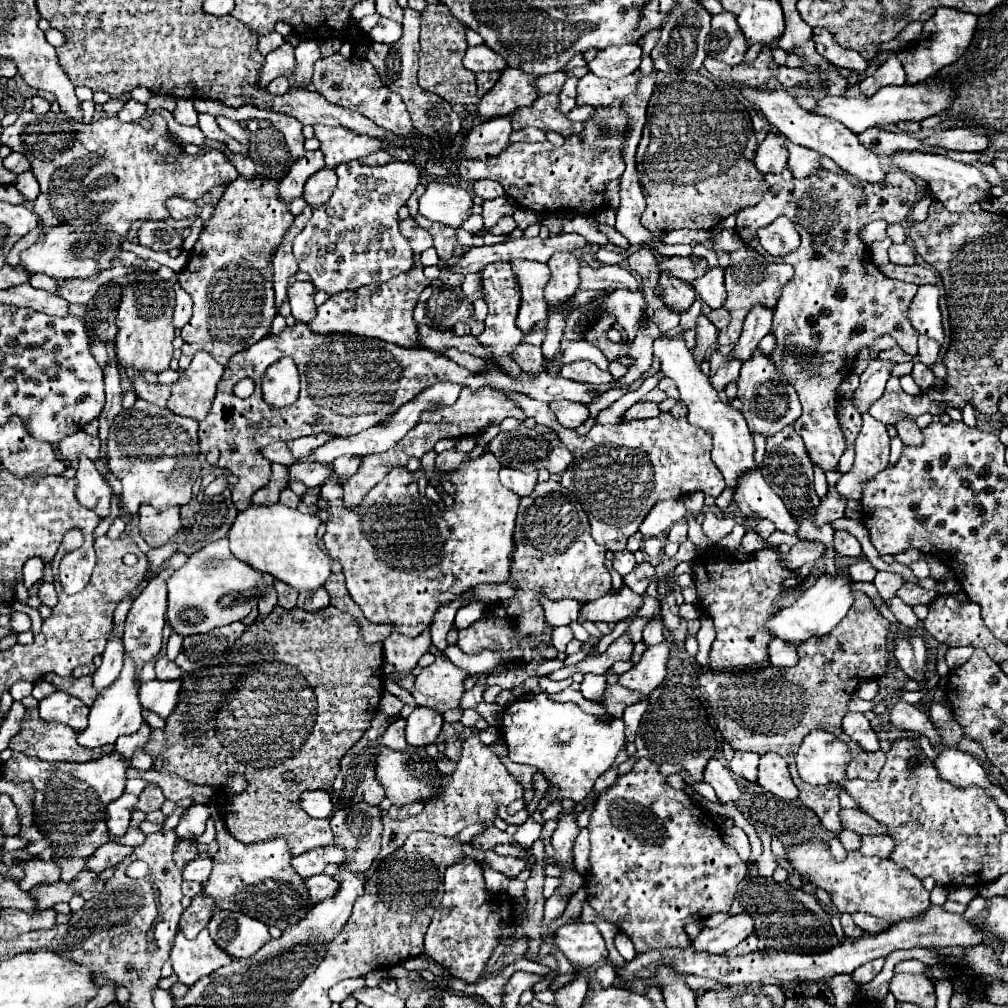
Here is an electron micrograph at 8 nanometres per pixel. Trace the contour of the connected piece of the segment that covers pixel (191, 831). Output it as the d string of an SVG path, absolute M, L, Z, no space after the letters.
M195 803L195 805L187 811L187 815L181 817L181 821L179 821L177 829L175 829L177 837L179 837L179 839L191 839L191 841L195 841L197 837L203 835L203 831L205 831L205 821L207 821L207 819L209 819L209 807Z

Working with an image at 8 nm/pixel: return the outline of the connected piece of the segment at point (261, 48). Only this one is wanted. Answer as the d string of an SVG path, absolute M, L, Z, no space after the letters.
M269 33L269 35L265 35L265 37L259 37L259 45L257 45L257 51L261 53L261 55L267 55L269 51L273 51L273 49L277 49L281 43L283 43L285 39L279 35L279 33Z

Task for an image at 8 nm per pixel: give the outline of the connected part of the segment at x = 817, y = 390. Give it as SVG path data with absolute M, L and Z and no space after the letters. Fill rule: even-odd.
M821 169L821 175L813 175L813 179L791 179L769 187L759 205L737 213L735 229L739 237L767 261L775 261L775 257L757 241L759 227L767 227L777 217L785 215L795 223L801 235L799 249L781 259L793 265L795 279L785 287L773 309L771 333L777 345L769 359L799 393L803 413L793 427L803 437L811 461L823 471L835 471L847 447L837 419L837 389L853 371L857 353L863 347L873 347L875 339L881 335L891 335L905 353L917 355L919 333L909 321L909 303L919 285L887 279L873 265L867 245L859 239L859 229L871 221L883 219L888 224L901 223L915 201L917 187L903 171L889 173L885 183L863 183L863 187L853 187L845 177ZM865 195L869 197L867 205L859 207Z

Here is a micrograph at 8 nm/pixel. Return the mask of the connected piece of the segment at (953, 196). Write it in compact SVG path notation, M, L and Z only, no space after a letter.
M921 151L895 153L891 155L891 163L897 165L899 169L905 169L907 173L913 173L925 179L931 187L933 197L941 201L953 213L963 213L973 203L979 203L991 197L991 183L985 179L983 171L971 163L959 163L959 161L949 159L947 155L931 155L931 153L921 153Z

